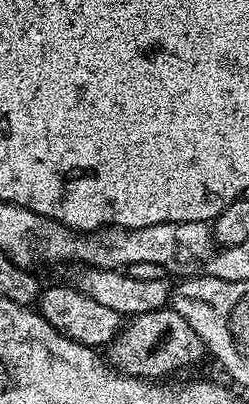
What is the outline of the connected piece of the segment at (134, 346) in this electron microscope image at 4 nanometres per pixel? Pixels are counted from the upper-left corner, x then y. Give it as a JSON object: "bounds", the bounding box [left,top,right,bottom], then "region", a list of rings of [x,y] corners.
{"bounds":[105,308,205,380],"region":[[[172,308],[132,317],[105,350],[107,361],[122,374],[148,380],[166,379],[163,378],[166,374],[175,374],[186,366],[197,365],[203,356],[205,357],[205,347],[201,336],[186,323],[184,316]]]}

